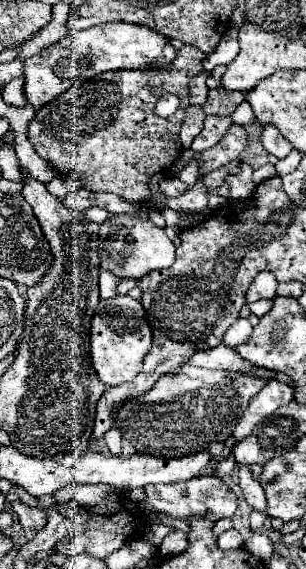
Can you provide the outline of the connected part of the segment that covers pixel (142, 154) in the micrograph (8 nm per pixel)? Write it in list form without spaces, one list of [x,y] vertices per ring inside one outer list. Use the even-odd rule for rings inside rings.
[[[184,45],[176,51],[174,61],[166,69],[120,69],[108,71],[98,77],[92,77],[82,87],[72,87],[64,91],[56,101],[44,105],[36,111],[36,117],[28,125],[28,141],[36,149],[36,153],[46,159],[60,175],[74,177],[84,183],[90,191],[110,191],[126,201],[144,201],[150,197],[148,181],[156,173],[164,173],[168,167],[174,165],[176,157],[180,155],[182,147],[178,141],[180,127],[184,121],[184,111],[188,103],[188,81],[198,75],[204,67],[202,61],[206,55],[198,51],[196,45]],[[164,93],[180,95],[180,107],[170,117],[154,115],[154,105]]]

